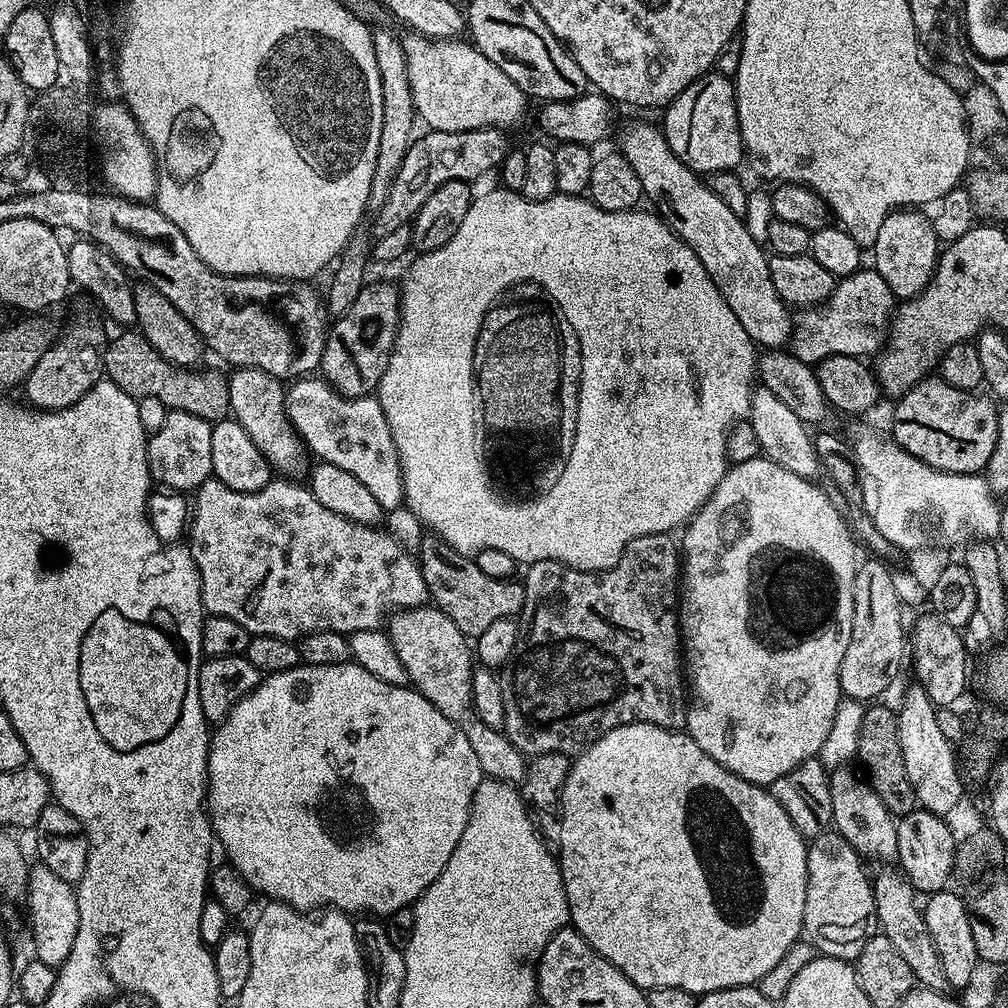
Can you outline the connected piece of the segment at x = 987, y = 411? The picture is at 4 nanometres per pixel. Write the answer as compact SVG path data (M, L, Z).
M939 378L922 379L905 396L895 401L896 409L892 412L890 435L911 456L926 462L939 472L983 473L990 462L990 454L994 454L994 442L998 442L998 408L997 405L991 404L993 401L987 395L976 395L980 394L975 391L967 392L958 386L950 386Z

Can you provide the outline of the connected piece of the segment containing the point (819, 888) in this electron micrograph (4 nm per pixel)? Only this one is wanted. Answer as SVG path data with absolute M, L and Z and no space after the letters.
M835 830L821 832L808 844L804 932L807 939L815 944L817 953L852 962L869 938L877 935L872 880L863 863L860 853Z

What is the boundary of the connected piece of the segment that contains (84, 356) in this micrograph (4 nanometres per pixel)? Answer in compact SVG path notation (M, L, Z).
M80 320L69 326L65 332L61 331L52 345L38 358L34 370L24 379L22 391L23 399L31 407L45 412L57 412L63 408L74 406L78 398L82 398L93 386L106 376L104 350L106 335L100 329L96 320Z

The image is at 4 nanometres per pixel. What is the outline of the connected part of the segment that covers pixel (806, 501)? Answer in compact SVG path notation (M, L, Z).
M755 454L755 455L756 455L756 456L752 456L752 457L750 457L750 458L749 458L749 460L744 460L744 461L742 461L742 462L741 462L741 464L736 464L736 463L733 463L733 464L732 464L732 465L731 465L731 467L729 467L729 469L728 469L728 471L727 471L727 472L725 472L725 474L724 474L724 477L723 477L723 478L722 478L722 482L718 482L718 486L717 486L717 487L716 487L716 488L715 488L715 489L714 489L714 491L713 491L713 492L712 492L712 493L711 493L711 494L710 494L710 498L709 498L709 499L708 499L708 501L707 501L707 502L706 502L706 503L704 503L704 504L703 504L703 506L702 506L702 507L701 507L701 508L700 508L700 510L699 510L699 512L697 512L697 513L696 513L696 515L695 515L695 516L693 516L693 517L692 517L692 519L691 519L691 520L689 520L689 521L688 521L688 523L687 523L687 525L686 525L686 527L685 527L685 528L684 528L684 529L683 529L683 532L684 532L684 531L685 531L685 532L684 532L684 544L683 544L683 540L682 540L682 587L681 587L681 588L680 588L680 589L679 589L679 592L678 592L678 615L679 615L679 618L680 618L680 634L681 634L681 637L682 637L682 656L683 656L683 659L684 659L684 660L685 660L685 661L686 661L686 680L687 680L687 683L688 683L688 684L689 684L689 685L690 685L690 699L689 699L689 700L688 700L688 701L687 701L687 704L686 704L686 707L687 707L687 709L688 709L688 722L687 722L687 725L686 725L686 731L687 731L687 733L688 733L688 735L689 735L689 736L691 736L691 737L692 737L692 740L693 740L693 741L694 741L694 742L698 742L698 746L702 746L702 750L706 750L706 754L710 754L710 758L714 758L714 762L718 762L718 763L719 763L719 764L720 764L720 765L721 765L721 766L722 766L722 767L723 767L723 768L725 768L725 769L726 769L726 770L730 770L730 771L731 771L731 772L733 772L733 774L735 774L735 775L736 775L736 776L740 776L740 777L741 777L741 778L742 778L742 779L744 779L744 780L745 780L745 781L746 781L746 782L750 782L750 783L751 783L751 784L758 784L758 785L761 785L761 786L770 786L770 785L772 785L772 783L773 783L773 782L775 782L775 781L776 781L776 780L777 780L777 779L778 779L778 778L782 778L782 774L788 774L788 773L789 773L789 772L790 772L790 770L794 770L794 766L798 766L798 765L799 765L799 764L801 764L801 763L802 763L802 762L806 762L806 761L807 761L807 760L810 760L810 759L813 759L813 758L816 758L816 757L819 757L819 755L820 755L820 751L821 751L821 750L822 750L822 746L823 746L823 745L824 745L824 743L825 743L825 742L826 742L826 734L828 734L828 733L829 733L829 732L830 732L830 726L832 726L832 725L833 725L833 724L834 724L834 714L835 714L835 713L836 713L836 711L837 711L837 710L838 710L838 706L839 706L839 705L840 705L840 701L841 701L841 699L842 699L842 693L841 693L841 690L840 690L840 667L841 667L841 666L842 666L842 658L846 658L846 646L850 646L850 630L851 630L851 629L852 629L852 619L853 619L853 618L854 618L854 578L855 578L855 577L856 577L856 570L857 570L857 567L858 567L858 559L857 559L857 560L856 560L856 548L857 548L857 549L858 549L858 540L857 540L857 537L856 537L856 536L855 536L855 535L854 535L854 532L853 532L853 529L852 529L852 528L851 528L851 527L850 527L850 524L849 524L849 521L848 521L848 520L847 520L847 519L846 519L846 516L845 516L845 513L844 513L844 512L843 512L843 511L841 511L841 512L839 512L839 510L838 510L838 509L836 509L836 504L837 504L837 501L836 501L836 500L835 500L835 499L833 499L833 500L834 500L834 501L832 501L832 500L831 500L831 498L830 498L830 497L828 497L828 496L827 496L827 494L826 494L826 493L824 493L824 492L823 492L823 490L822 490L822 489L820 489L820 488L819 488L819 486L818 486L818 485L819 485L819 483L816 483L816 482L813 482L813 481L811 481L811 480L807 480L807 479L806 479L806 478L802 478L802 477L801 477L801 476L799 476L799 475L798 475L798 474L790 474L790 470L786 470L786 466L778 466L778 462L774 462L774 461L773 461L773 460L770 460L770 459L768 459L768 457L767 457L767 456L765 456L765 455L763 455L763 454Z

